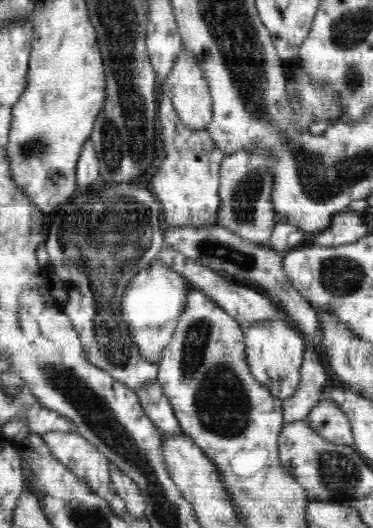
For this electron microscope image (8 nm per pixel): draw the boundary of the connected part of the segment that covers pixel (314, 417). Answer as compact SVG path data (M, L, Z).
M323 399L313 407L307 418L308 426L325 441L353 445L350 420L337 403Z

